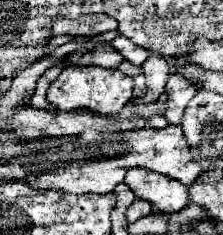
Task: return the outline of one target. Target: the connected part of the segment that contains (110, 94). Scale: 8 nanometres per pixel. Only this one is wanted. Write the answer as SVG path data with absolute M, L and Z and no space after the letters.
M73 66L65 68L59 78L51 84L47 100L59 110L89 108L101 114L117 114L133 98L133 78L121 70L107 70L101 66Z

